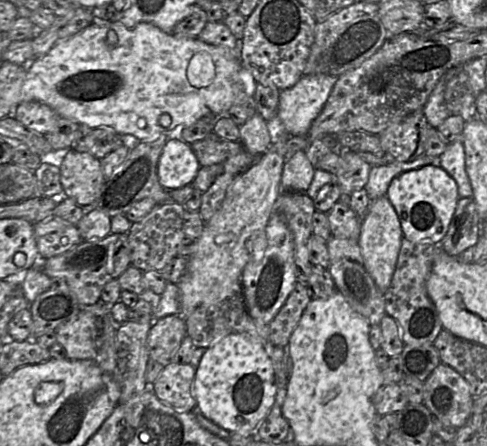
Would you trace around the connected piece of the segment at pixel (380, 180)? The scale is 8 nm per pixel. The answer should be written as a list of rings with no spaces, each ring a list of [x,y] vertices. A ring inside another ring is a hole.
[[[422,155],[413,161],[394,161],[387,165],[373,166],[364,187],[371,201],[386,195],[391,181],[401,173],[431,164],[431,158]]]

